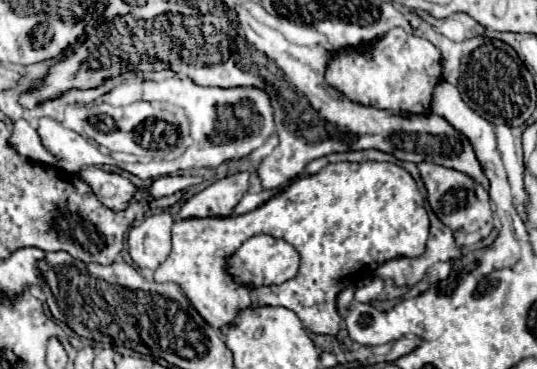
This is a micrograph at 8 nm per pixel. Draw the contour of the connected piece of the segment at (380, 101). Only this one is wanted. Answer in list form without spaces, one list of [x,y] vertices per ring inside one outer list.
[[[391,29],[373,47],[335,53],[327,65],[325,79],[327,85],[361,105],[373,105],[397,113],[429,113],[431,93],[441,81],[439,61],[441,53],[431,41],[407,35],[403,29]]]

